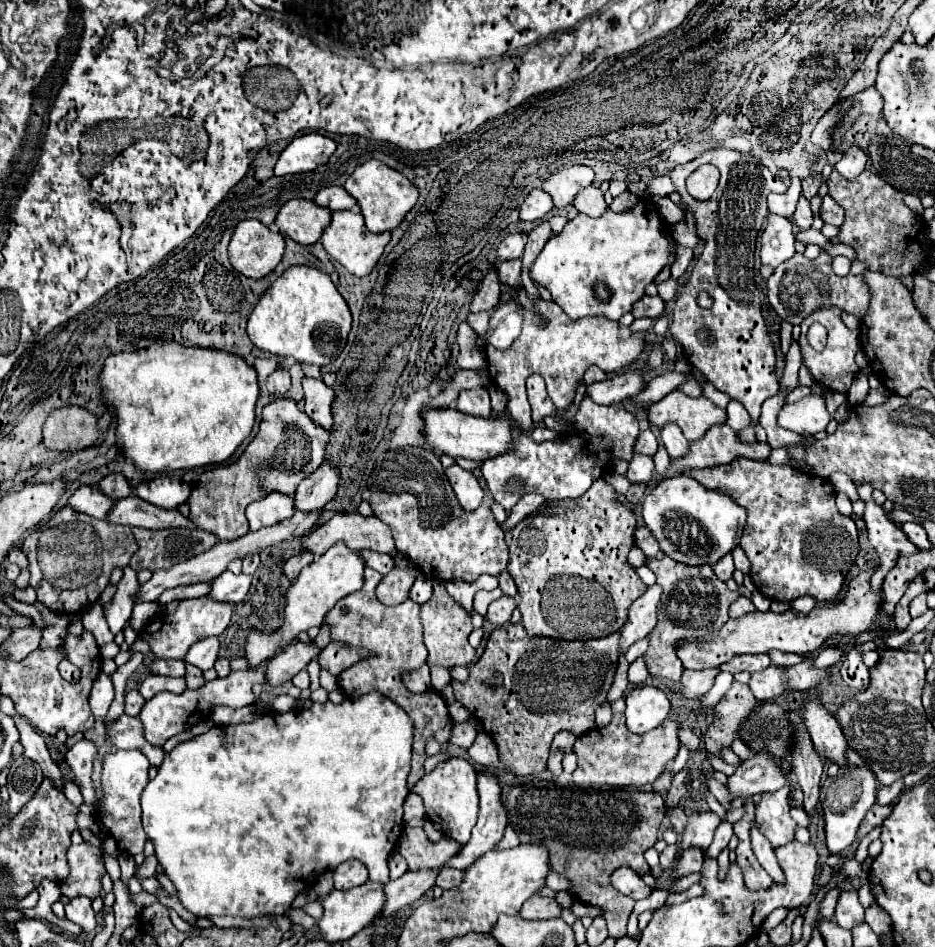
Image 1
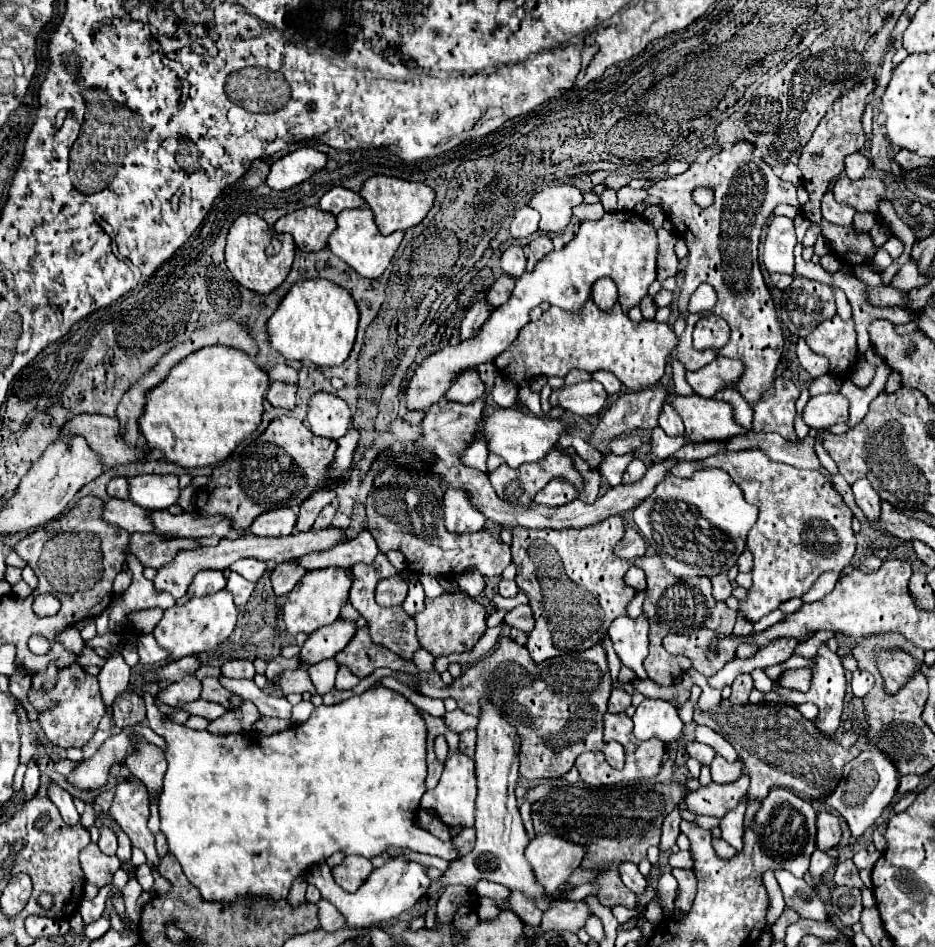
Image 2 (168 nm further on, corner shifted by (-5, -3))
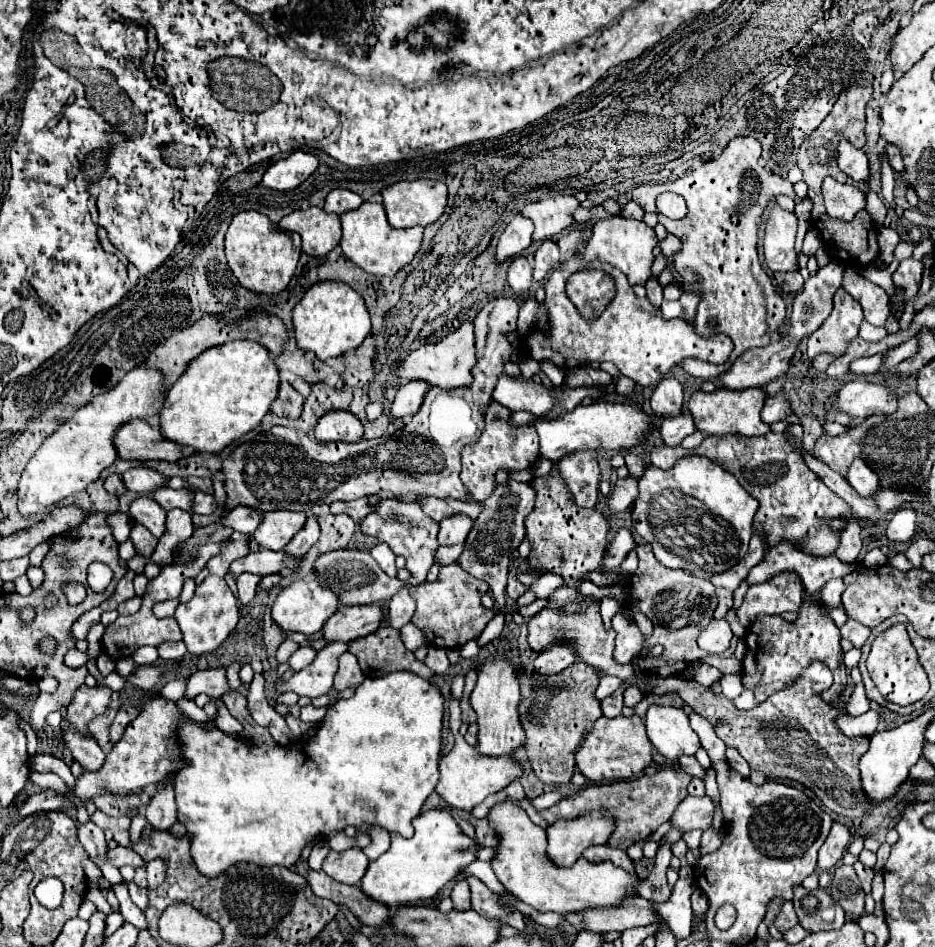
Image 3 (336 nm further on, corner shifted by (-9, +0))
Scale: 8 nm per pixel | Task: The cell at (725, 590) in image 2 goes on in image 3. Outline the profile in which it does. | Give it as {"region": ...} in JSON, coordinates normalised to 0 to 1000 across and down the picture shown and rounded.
{"region":[[[767,622],[767,633],[769,633],[769,639],[765,643],[765,654],[771,654],[784,639],[784,626],[778,622]]]}

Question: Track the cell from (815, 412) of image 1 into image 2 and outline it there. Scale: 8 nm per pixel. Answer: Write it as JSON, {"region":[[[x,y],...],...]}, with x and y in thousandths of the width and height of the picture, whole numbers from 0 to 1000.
{"region":[[[897,414],[870,418],[861,429],[859,441],[865,448],[865,452],[872,452],[872,454],[906,446],[908,422],[904,418],[899,418]]]}

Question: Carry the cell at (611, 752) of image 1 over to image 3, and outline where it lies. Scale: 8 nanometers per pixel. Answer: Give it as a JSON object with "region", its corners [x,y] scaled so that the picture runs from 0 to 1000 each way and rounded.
{"region":[[[643,757],[636,761],[634,772],[628,774],[621,791],[617,793],[617,812],[634,827],[649,827],[656,823],[673,823],[686,818],[696,808],[698,785],[686,774],[686,757]]]}

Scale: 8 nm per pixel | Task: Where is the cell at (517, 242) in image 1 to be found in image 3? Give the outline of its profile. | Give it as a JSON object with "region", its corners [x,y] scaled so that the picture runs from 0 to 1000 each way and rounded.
{"region":[[[561,269],[547,273],[547,280],[542,284],[542,297],[549,307],[564,307],[568,303],[568,278]]]}

